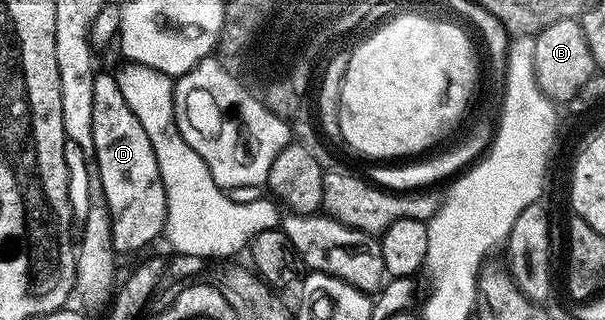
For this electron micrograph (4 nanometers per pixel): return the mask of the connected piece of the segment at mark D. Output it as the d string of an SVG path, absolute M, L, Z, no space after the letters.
M98 73L95 80L95 92L91 95L91 136L95 144L95 156L99 164L99 176L103 180L103 196L107 200L107 208L113 233L113 248L118 255L129 254L132 250L141 250L149 246L165 233L165 217L167 216L167 196L163 180L159 174L159 164L143 125L128 107L120 91L116 77L112 73Z

